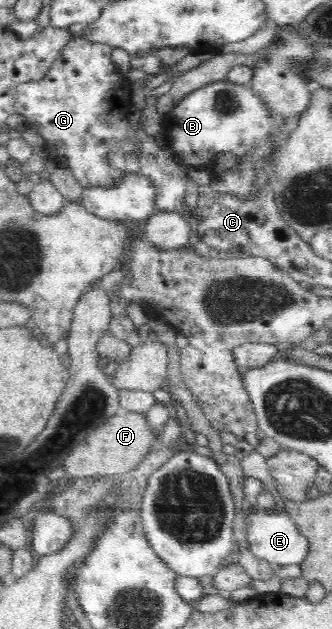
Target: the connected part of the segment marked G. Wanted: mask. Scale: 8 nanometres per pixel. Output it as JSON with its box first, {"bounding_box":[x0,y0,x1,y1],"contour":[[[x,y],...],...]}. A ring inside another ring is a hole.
{"bounding_box":[16,35,140,188],"contour":[[[73,35],[44,78],[17,86],[16,113],[24,115],[26,125],[43,137],[49,157],[69,168],[83,188],[122,182],[126,174],[108,165],[108,153],[134,154],[140,146],[128,121],[133,107],[131,83],[110,59],[113,48]]]}

